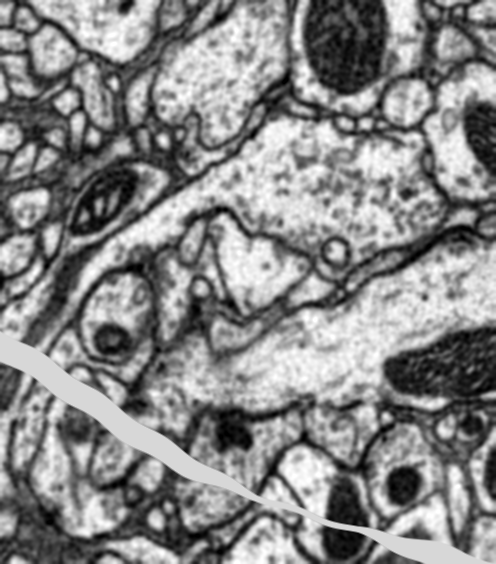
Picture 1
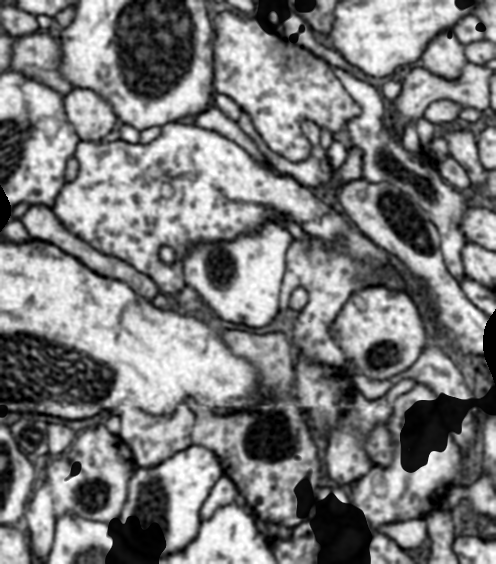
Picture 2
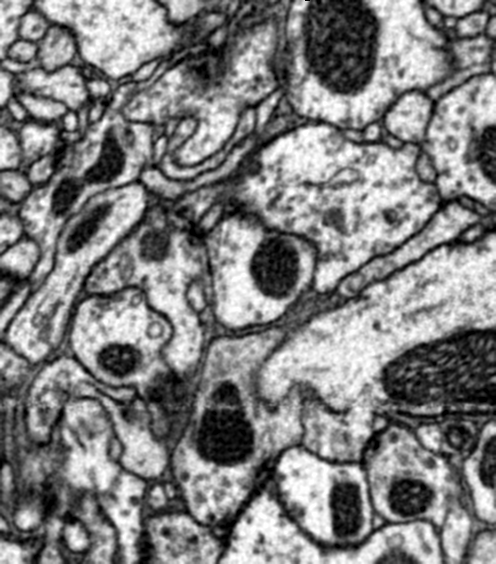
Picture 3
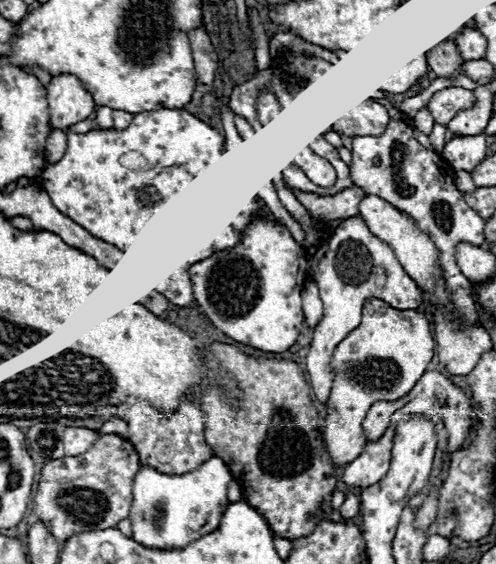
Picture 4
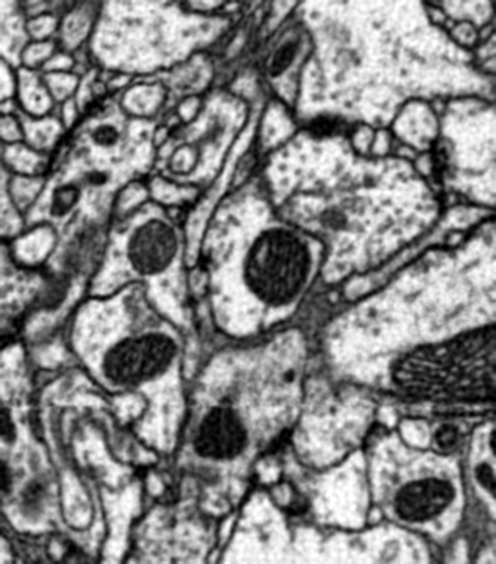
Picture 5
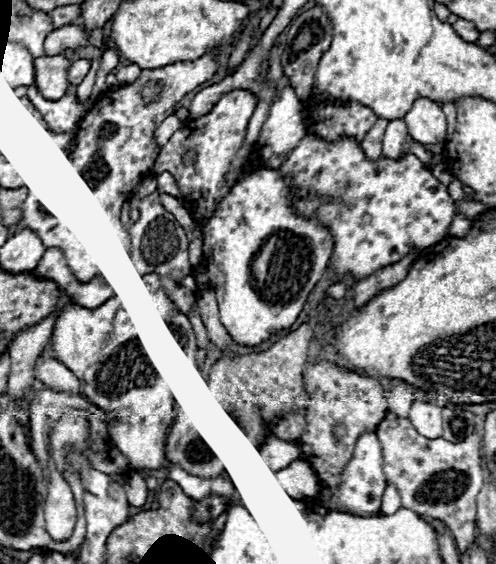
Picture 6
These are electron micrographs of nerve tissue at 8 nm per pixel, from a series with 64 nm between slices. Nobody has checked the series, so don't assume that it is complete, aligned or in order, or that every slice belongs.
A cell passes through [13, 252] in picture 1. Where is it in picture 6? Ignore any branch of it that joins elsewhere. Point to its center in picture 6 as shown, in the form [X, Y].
[21, 255]

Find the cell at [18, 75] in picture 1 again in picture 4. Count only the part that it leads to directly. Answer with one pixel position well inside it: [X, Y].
[443, 105]

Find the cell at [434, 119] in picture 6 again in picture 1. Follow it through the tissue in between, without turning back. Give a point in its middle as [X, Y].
[409, 100]

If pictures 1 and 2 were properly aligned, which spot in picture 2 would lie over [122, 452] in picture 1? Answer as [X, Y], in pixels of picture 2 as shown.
[368, 440]

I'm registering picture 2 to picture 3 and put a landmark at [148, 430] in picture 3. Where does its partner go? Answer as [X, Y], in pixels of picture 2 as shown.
[347, 430]

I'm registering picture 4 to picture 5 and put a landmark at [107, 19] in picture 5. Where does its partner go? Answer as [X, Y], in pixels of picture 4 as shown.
[375, 0]

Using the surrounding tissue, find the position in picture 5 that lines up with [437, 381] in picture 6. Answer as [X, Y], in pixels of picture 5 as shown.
[423, 390]

